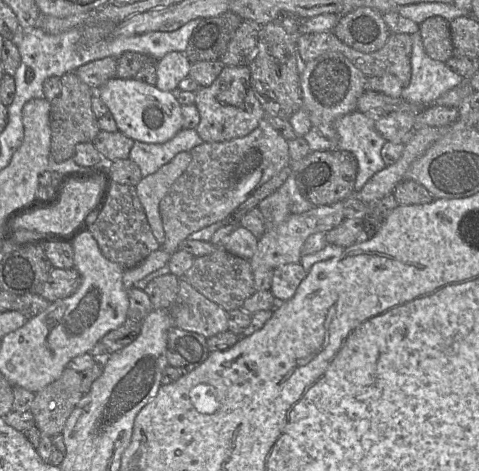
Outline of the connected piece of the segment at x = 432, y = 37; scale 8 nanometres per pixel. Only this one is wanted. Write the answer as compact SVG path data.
M433 16L419 25L424 51L433 60L445 62L454 54L449 21Z

